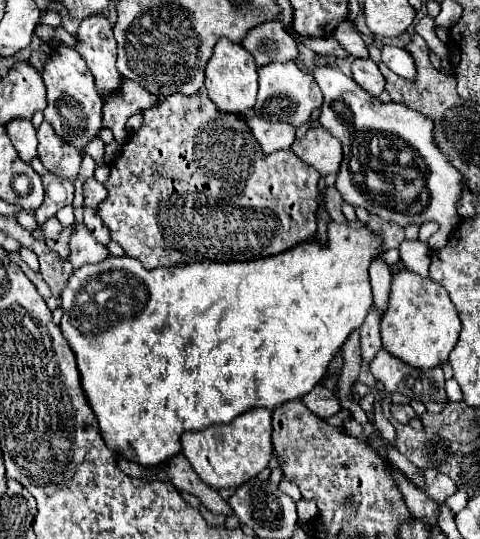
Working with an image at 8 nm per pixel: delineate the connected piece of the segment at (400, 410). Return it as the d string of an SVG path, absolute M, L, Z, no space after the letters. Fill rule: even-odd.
M390 405L390 411L400 423L408 423L412 417L416 417L416 411L410 405Z

